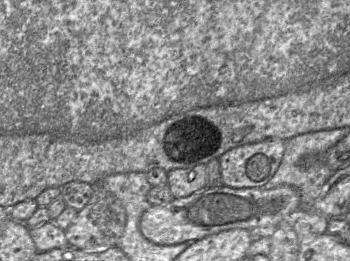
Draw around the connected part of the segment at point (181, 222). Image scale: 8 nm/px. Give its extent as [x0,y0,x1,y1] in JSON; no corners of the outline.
[139,185,301,245]

